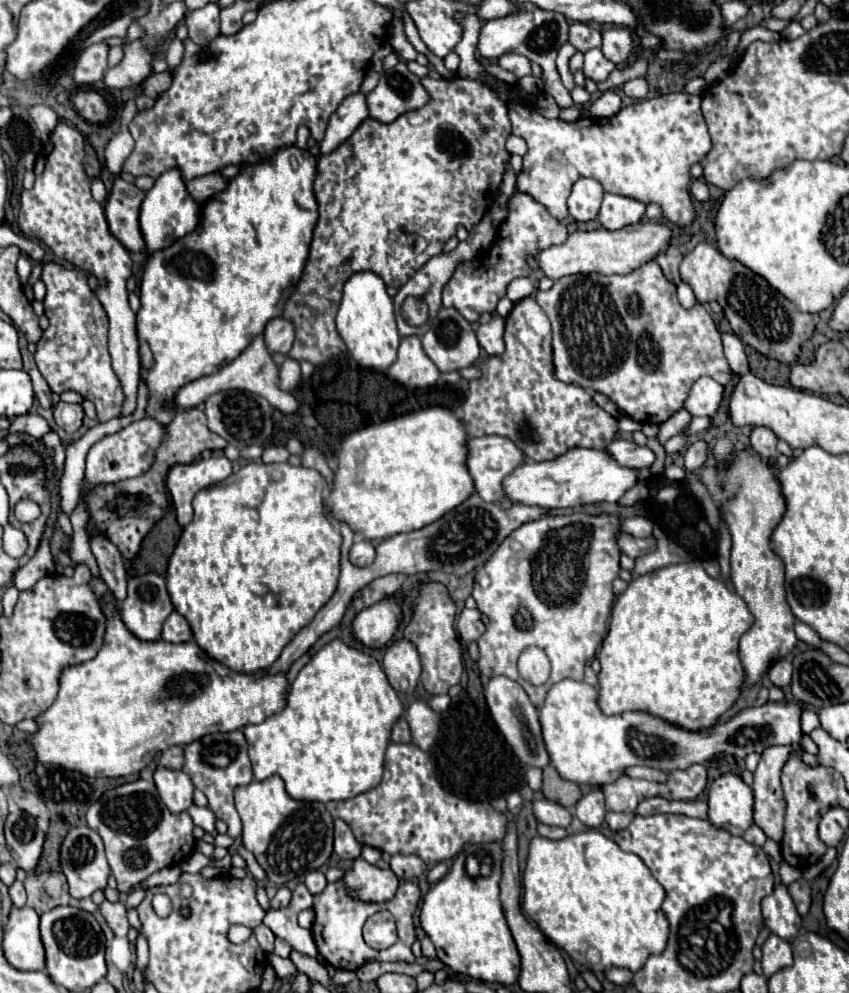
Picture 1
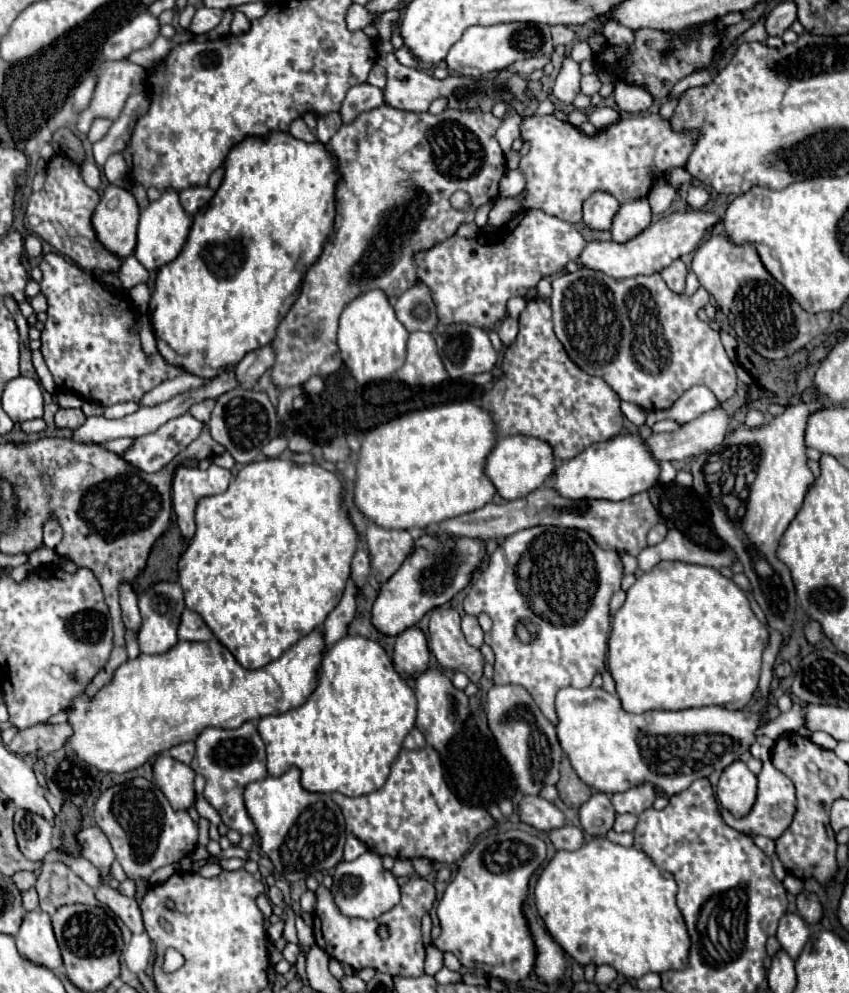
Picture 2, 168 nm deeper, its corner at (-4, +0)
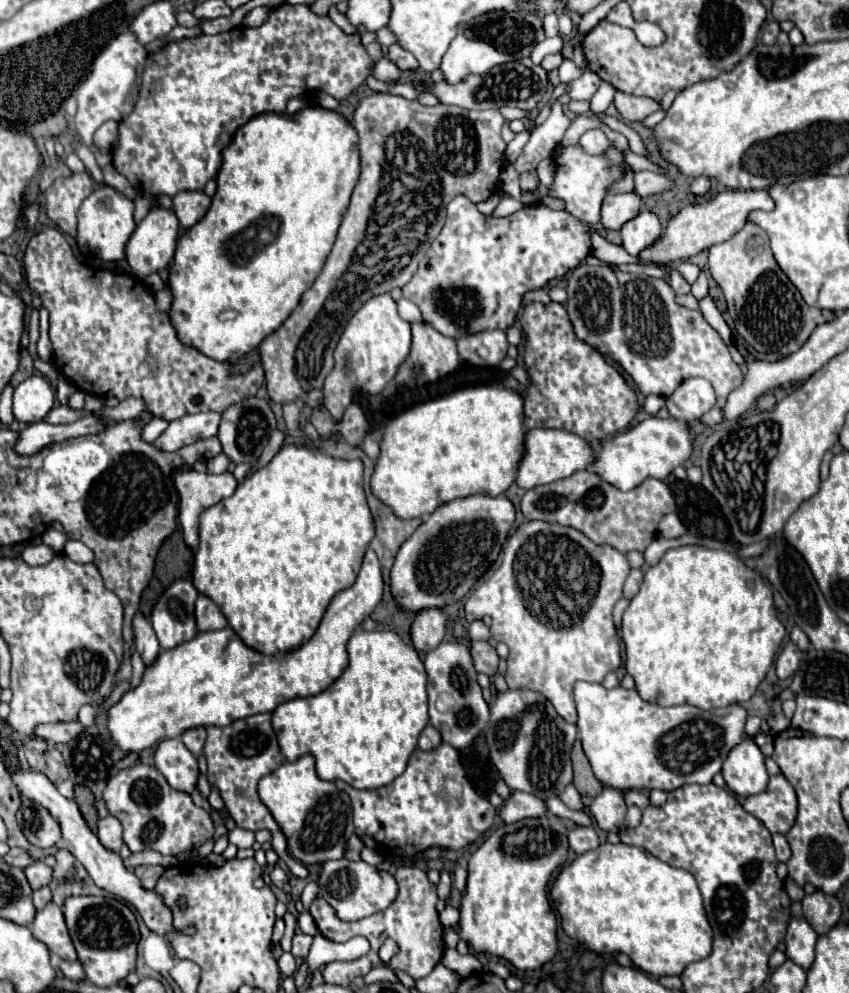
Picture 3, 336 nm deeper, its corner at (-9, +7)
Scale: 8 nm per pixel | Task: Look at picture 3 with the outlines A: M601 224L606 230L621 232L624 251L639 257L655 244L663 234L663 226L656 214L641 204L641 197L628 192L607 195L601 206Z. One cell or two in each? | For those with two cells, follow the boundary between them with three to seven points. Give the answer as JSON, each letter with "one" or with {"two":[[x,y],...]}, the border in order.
{"A":{"two":[[642,206],[639,212],[618,230]]}}

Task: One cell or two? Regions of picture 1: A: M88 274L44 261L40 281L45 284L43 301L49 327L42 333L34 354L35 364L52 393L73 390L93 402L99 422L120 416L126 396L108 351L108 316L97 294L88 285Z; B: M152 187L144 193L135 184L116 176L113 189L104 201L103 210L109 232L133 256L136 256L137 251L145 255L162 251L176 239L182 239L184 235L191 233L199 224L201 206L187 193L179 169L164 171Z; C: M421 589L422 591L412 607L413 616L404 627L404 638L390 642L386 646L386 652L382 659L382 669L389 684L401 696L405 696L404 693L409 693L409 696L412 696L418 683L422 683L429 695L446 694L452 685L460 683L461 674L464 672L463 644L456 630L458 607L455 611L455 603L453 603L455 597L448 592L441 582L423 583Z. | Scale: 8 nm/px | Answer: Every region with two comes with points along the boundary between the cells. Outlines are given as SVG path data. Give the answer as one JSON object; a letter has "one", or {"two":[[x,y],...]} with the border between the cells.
{"A":"one","B":{"two":[[145,193],[138,210],[138,226],[142,234],[145,252]]},"C":{"two":[[404,638],[416,648],[420,658],[420,682]]}}

